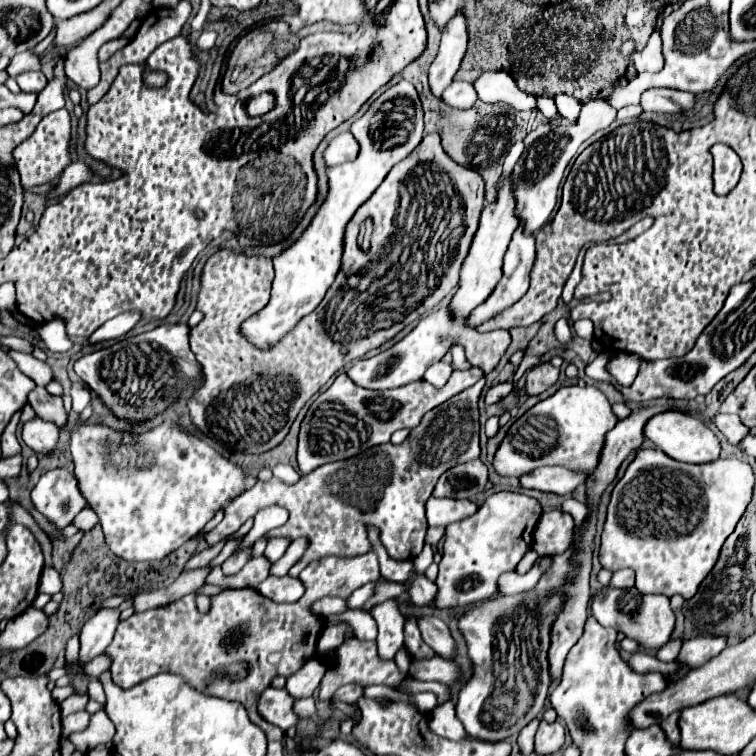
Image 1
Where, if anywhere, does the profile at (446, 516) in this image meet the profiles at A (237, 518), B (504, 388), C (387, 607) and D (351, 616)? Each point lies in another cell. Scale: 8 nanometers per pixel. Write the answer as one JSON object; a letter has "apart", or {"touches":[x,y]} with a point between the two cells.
{"A":{"touches":[424,510]},"B":"apart","C":"apart","D":"apart"}

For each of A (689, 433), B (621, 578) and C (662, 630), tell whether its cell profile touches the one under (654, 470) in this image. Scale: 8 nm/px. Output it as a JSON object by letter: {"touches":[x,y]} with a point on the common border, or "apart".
{"A":{"touches":[679,460]},"B":{"touches":[632,570]},"C":{"touches":[651,593]}}

